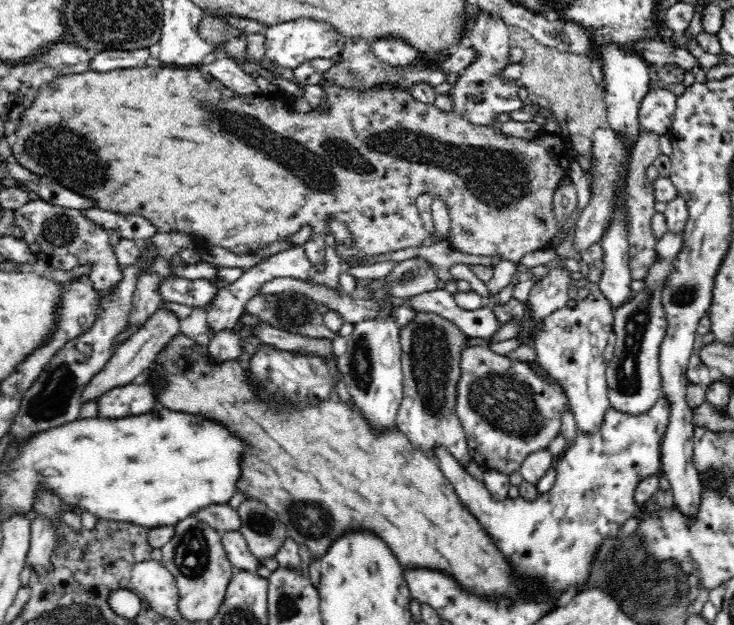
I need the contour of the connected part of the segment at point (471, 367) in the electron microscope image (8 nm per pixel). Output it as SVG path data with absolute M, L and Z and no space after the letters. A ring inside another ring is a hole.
M473 342L461 352L454 412L464 429L470 460L485 470L508 476L520 471L529 454L547 449L552 439L558 436L563 414L568 409L570 406L565 390L539 362L511 361L506 355L495 354L487 346L482 346L481 342Z

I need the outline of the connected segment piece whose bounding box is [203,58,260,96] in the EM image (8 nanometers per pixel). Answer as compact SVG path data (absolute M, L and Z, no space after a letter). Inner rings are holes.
M217 58L206 65L203 72L210 74L223 86L237 94L256 96L260 93L260 88L256 86L255 79L250 76L249 71L228 58Z

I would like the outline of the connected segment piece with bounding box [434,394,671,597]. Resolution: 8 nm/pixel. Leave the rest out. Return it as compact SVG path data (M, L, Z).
M663 394L656 404L644 414L643 420L610 407L600 430L591 435L579 433L575 441L556 460L556 472L553 487L542 493L535 501L526 501L523 497L497 501L492 499L490 491L482 481L473 478L450 453L442 447L435 451L436 461L444 476L452 483L456 494L468 510L475 514L492 537L494 545L500 548L500 553L510 561L510 565L524 575L527 582L533 582L534 587L542 587L560 597L570 586L582 584L588 578L596 552L600 544L609 537L618 536L625 520L636 516L639 508L634 501L634 492L638 482L652 476L661 468L661 442L664 438L669 418L671 404Z

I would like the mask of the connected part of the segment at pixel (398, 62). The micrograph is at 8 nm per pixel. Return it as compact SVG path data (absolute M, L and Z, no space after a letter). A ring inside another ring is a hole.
M394 37L375 40L373 52L378 60L390 67L414 65L419 55L419 50Z

